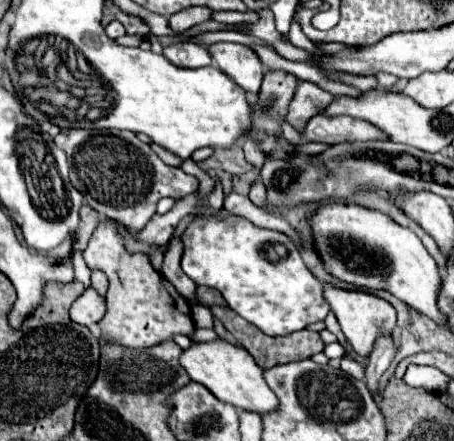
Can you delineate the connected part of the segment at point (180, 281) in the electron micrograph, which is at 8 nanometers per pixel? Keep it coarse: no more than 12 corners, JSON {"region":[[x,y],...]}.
{"region":[[174,236],[166,246],[162,276],[190,300],[196,284],[182,272],[182,240]]}

